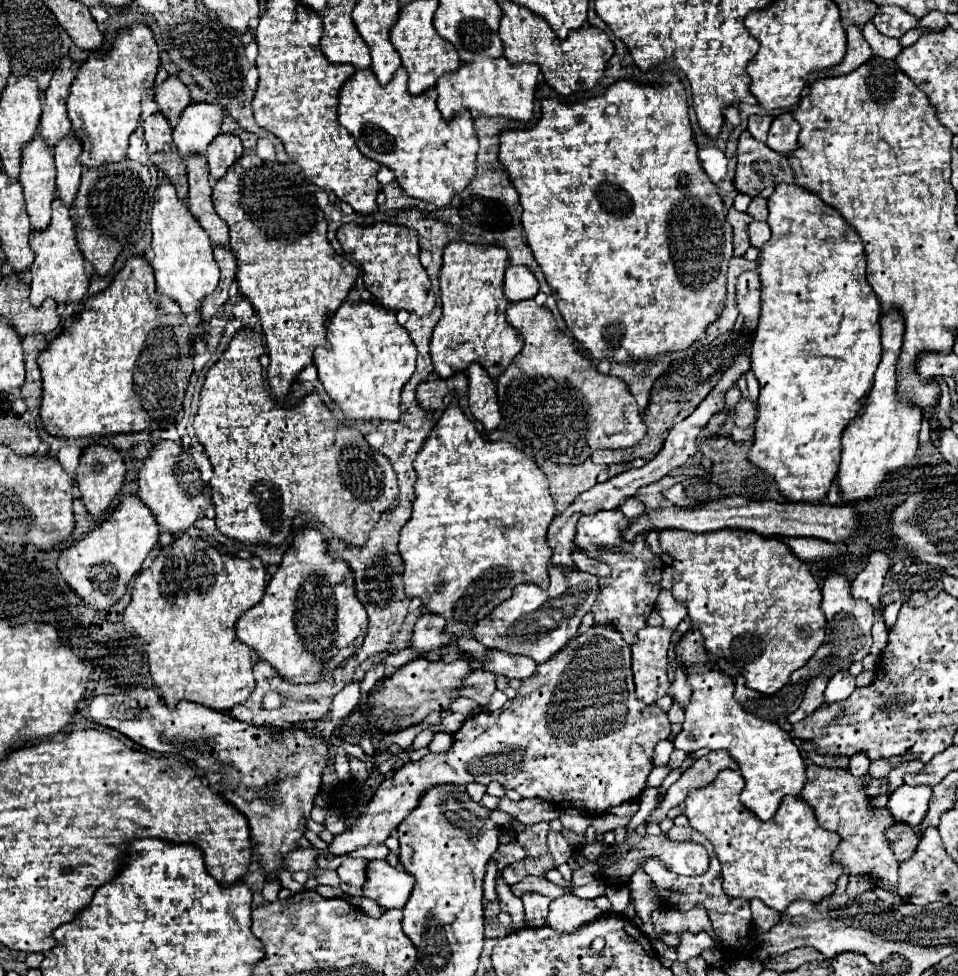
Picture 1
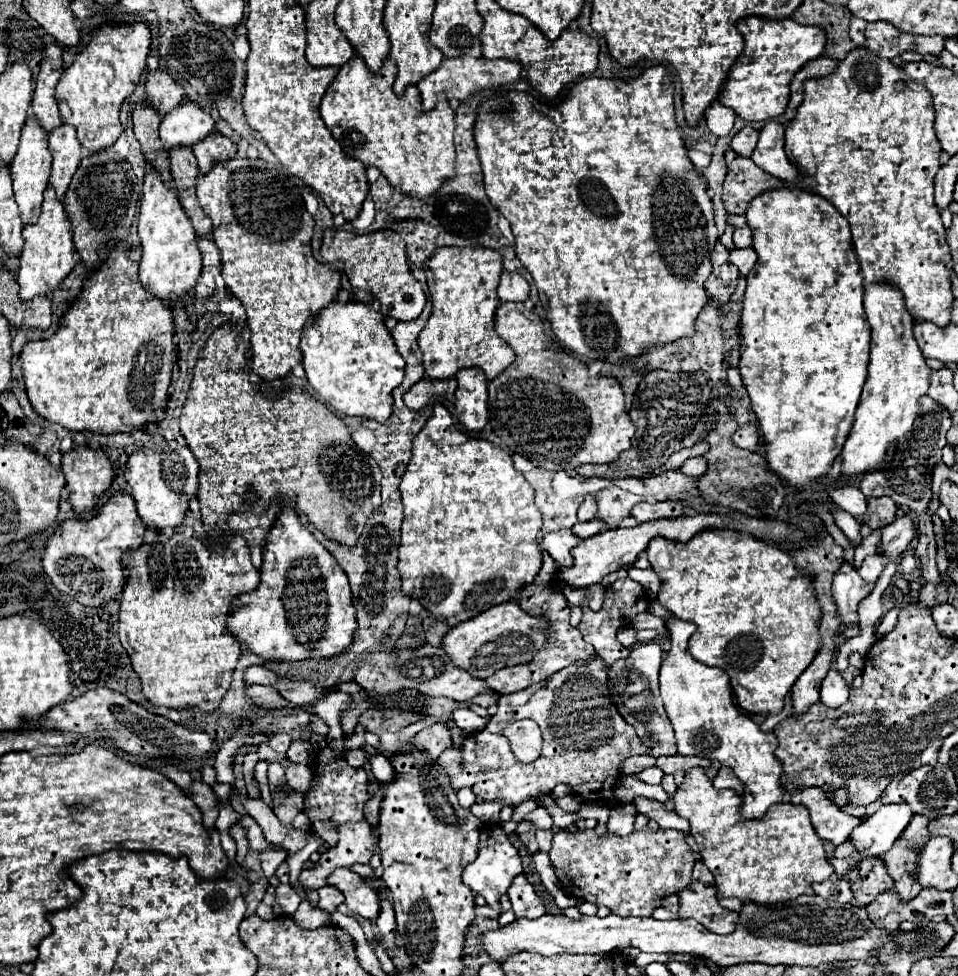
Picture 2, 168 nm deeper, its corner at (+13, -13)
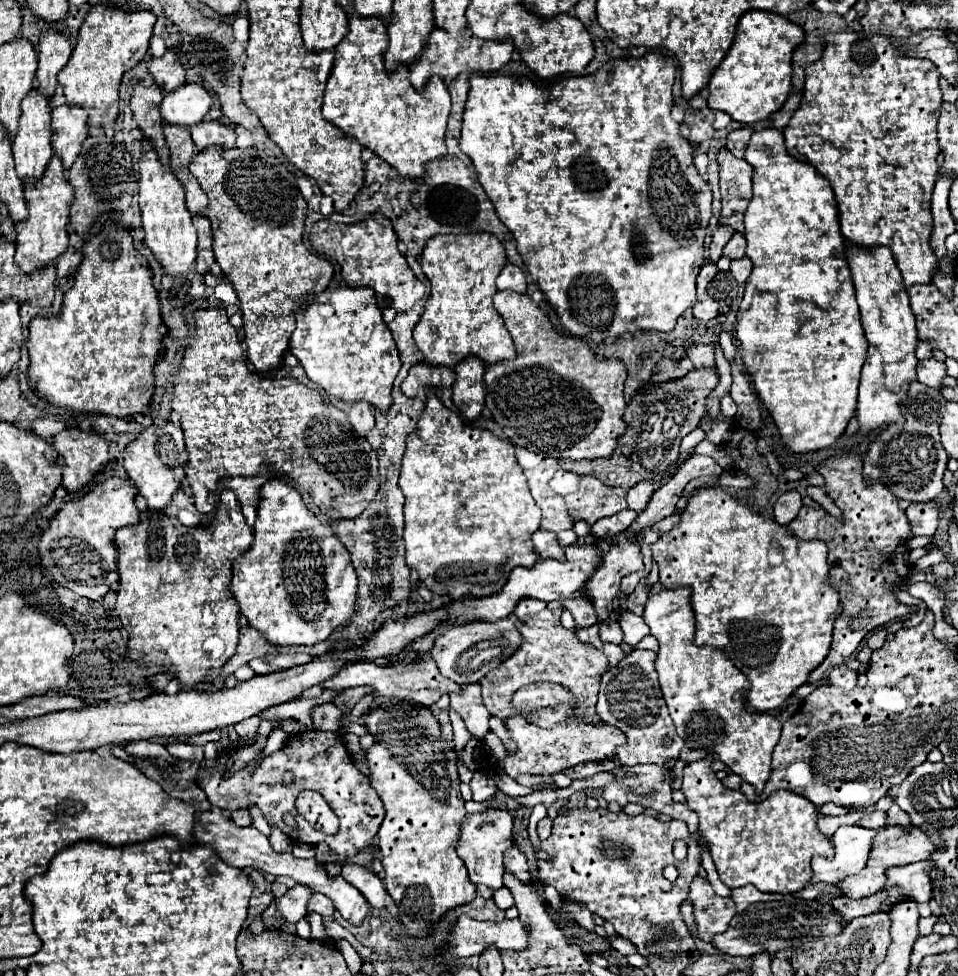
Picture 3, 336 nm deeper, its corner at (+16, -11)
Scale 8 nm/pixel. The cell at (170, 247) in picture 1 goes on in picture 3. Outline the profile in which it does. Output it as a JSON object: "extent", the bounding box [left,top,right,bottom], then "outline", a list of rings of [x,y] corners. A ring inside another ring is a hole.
{"extent":[138,141,196,275],"outline":[[[146,141],[140,157],[140,187],[138,201],[142,213],[142,229],[144,229],[144,245],[152,251],[162,269],[170,275],[186,273],[196,261],[196,229],[192,225],[192,215],[184,205],[184,187],[180,181],[168,171],[168,165],[162,165]]]}

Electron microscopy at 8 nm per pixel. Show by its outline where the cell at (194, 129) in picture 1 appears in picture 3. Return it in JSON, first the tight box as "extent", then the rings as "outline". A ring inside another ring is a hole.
{"extent":[162,83,212,125],"outline":[[[186,83],[180,89],[166,93],[162,101],[162,121],[166,125],[200,125],[212,107],[212,97],[202,85]]]}

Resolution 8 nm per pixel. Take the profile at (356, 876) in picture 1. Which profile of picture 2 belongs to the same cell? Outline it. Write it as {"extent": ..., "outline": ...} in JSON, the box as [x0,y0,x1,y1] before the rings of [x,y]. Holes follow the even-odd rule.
{"extent":[319,885,343,915],"outline":[[[325,885],[319,889],[319,909],[327,911],[329,915],[335,913],[335,909],[343,903],[343,893],[337,891],[335,887],[331,885]]]}

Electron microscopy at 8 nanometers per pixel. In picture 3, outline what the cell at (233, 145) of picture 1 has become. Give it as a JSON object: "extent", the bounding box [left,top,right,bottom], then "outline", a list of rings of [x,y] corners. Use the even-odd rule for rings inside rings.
{"extent":[192,121,236,151],"outline":[[[204,121],[204,125],[196,125],[192,131],[192,141],[198,151],[216,145],[222,149],[232,149],[236,145],[236,133],[232,127],[218,121]]]}

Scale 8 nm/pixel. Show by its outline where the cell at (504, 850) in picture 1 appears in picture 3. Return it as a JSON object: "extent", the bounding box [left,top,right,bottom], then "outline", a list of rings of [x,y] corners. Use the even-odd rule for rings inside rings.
{"extent":[458,809,514,891],"outline":[[[488,809],[484,813],[474,813],[466,815],[464,825],[462,825],[462,837],[458,841],[458,855],[466,863],[468,877],[474,885],[486,885],[492,891],[500,889],[502,875],[504,875],[504,853],[510,851],[514,845],[512,841],[512,817],[508,811],[500,809]]]}

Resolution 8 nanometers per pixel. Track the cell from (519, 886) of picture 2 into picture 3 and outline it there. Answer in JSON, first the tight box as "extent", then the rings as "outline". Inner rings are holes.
{"extent":[504,847,532,885],"outline":[[[516,847],[512,849],[512,853],[508,853],[508,861],[504,861],[504,867],[508,869],[508,873],[512,873],[512,875],[514,875],[516,879],[520,879],[524,885],[532,885],[526,857],[524,857]]]}

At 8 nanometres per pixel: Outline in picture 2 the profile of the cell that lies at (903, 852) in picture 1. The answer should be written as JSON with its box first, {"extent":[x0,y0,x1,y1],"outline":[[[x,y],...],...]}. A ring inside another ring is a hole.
{"extent":[850,857,893,907],"outline":[[[865,857],[859,863],[859,879],[851,883],[854,899],[850,902],[855,907],[867,907],[883,891],[893,889],[893,879],[887,873],[887,867],[881,857]]]}

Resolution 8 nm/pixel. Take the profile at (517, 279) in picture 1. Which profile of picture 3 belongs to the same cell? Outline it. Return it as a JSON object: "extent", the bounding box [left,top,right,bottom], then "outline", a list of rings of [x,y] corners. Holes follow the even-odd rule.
{"extent":[496,263,526,293],"outline":[[[506,263],[502,273],[496,279],[496,287],[498,287],[498,291],[508,289],[508,291],[516,291],[516,293],[526,293],[526,277],[518,265]]]}

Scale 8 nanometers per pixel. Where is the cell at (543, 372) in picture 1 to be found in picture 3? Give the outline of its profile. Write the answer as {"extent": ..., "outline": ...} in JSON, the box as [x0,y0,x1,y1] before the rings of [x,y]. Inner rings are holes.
{"extent":[484,291,626,459],"outline":[[[498,291],[494,295],[494,307],[502,315],[508,333],[516,345],[518,359],[514,363],[490,365],[484,375],[486,383],[486,407],[498,427],[504,431],[506,439],[542,457],[554,459],[598,459],[612,457],[616,449],[616,439],[626,431],[622,419],[626,403],[622,397],[626,367],[618,359],[596,359],[588,349],[586,341],[558,333],[548,321],[546,313],[528,297],[512,291]]]}

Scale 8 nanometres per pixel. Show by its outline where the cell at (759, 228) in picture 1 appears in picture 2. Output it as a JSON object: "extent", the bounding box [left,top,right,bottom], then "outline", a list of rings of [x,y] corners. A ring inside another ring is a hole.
{"extent":[731,249,757,277],"outline":[[[733,249],[731,251],[731,263],[741,271],[743,277],[747,277],[747,273],[757,263],[757,253],[753,249]]]}

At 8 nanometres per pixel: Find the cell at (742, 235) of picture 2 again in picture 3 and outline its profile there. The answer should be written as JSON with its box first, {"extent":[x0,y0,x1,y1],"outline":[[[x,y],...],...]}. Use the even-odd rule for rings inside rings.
{"extent":[724,231,746,259],"outline":[[[736,231],[736,233],[732,235],[732,239],[726,243],[724,255],[730,257],[730,259],[740,259],[740,257],[744,257],[744,249],[746,249],[746,239],[744,239],[742,233]]]}

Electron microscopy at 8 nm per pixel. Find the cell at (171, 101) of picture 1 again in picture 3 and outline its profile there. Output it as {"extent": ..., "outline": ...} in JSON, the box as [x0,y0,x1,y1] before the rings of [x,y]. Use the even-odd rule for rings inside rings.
{"extent":[148,49,184,93],"outline":[[[168,49],[162,57],[148,61],[148,71],[154,77],[154,83],[162,87],[164,93],[170,93],[184,85],[184,67],[178,63],[174,49]]]}

